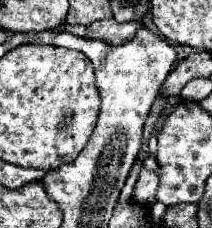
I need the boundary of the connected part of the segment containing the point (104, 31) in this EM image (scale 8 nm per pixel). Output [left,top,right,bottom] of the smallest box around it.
[63,19,141,45]

